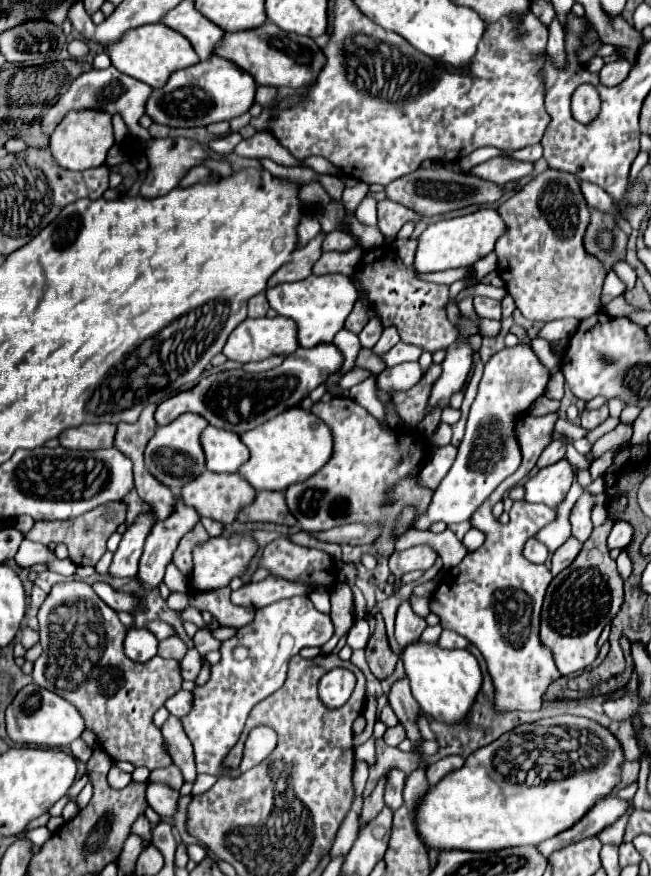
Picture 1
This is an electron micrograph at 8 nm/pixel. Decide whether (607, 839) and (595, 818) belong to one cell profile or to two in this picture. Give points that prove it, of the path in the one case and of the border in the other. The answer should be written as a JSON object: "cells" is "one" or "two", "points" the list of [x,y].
{"cells":"two","points":[[597,836],[604,829],[606,829],[607,826],[613,825],[618,819],[620,819],[620,817],[623,817],[629,811],[629,808],[632,806]]}

